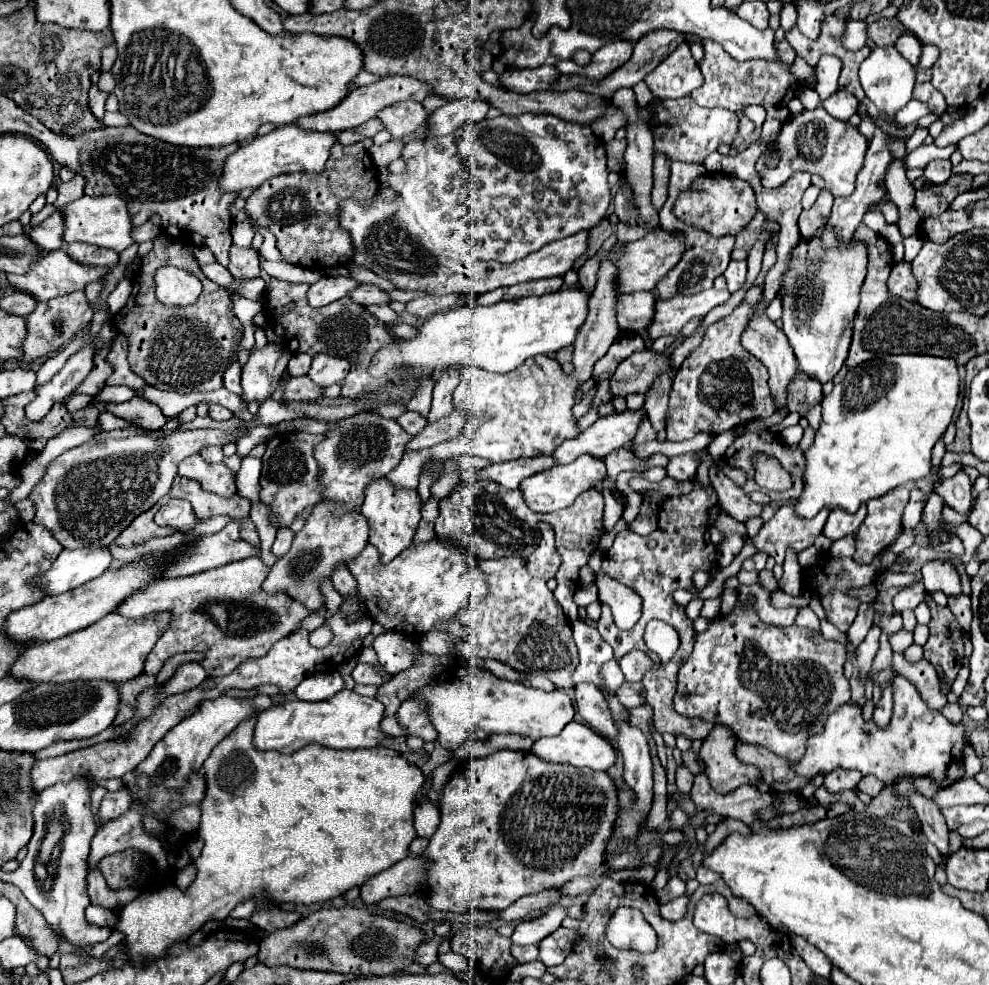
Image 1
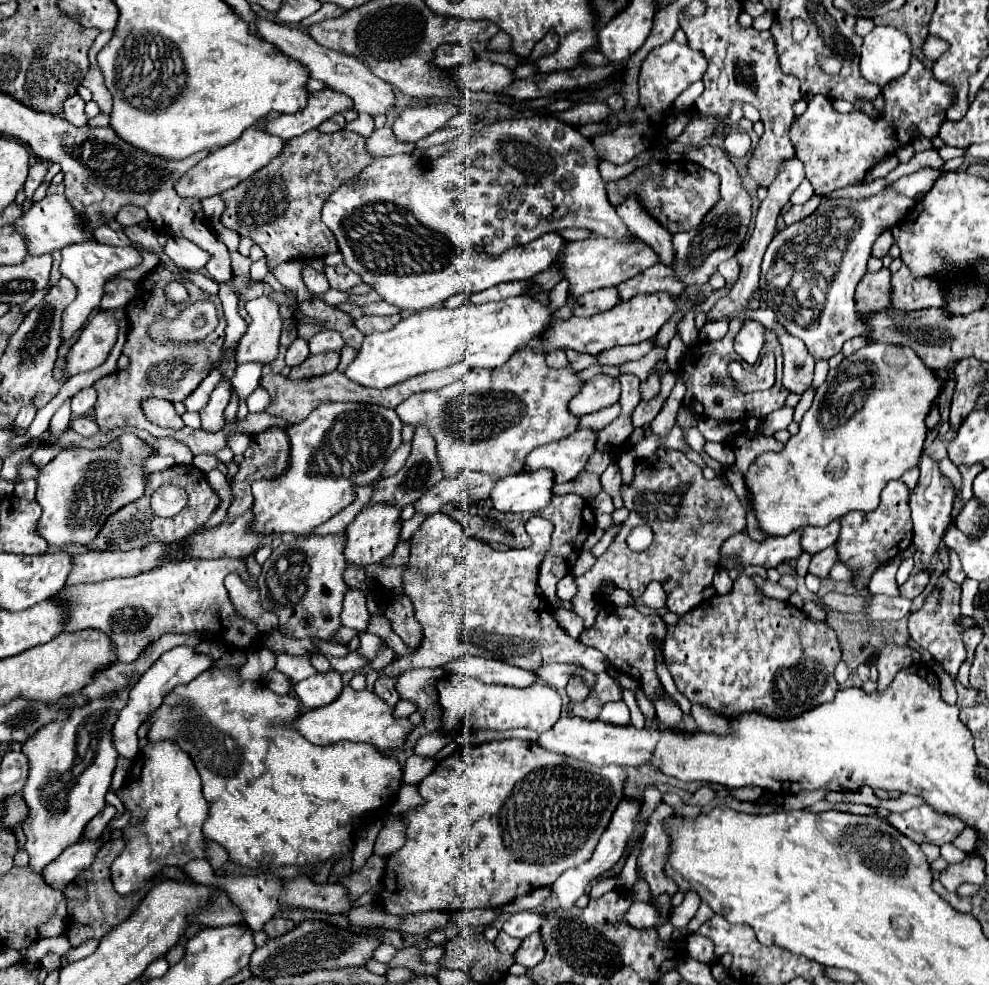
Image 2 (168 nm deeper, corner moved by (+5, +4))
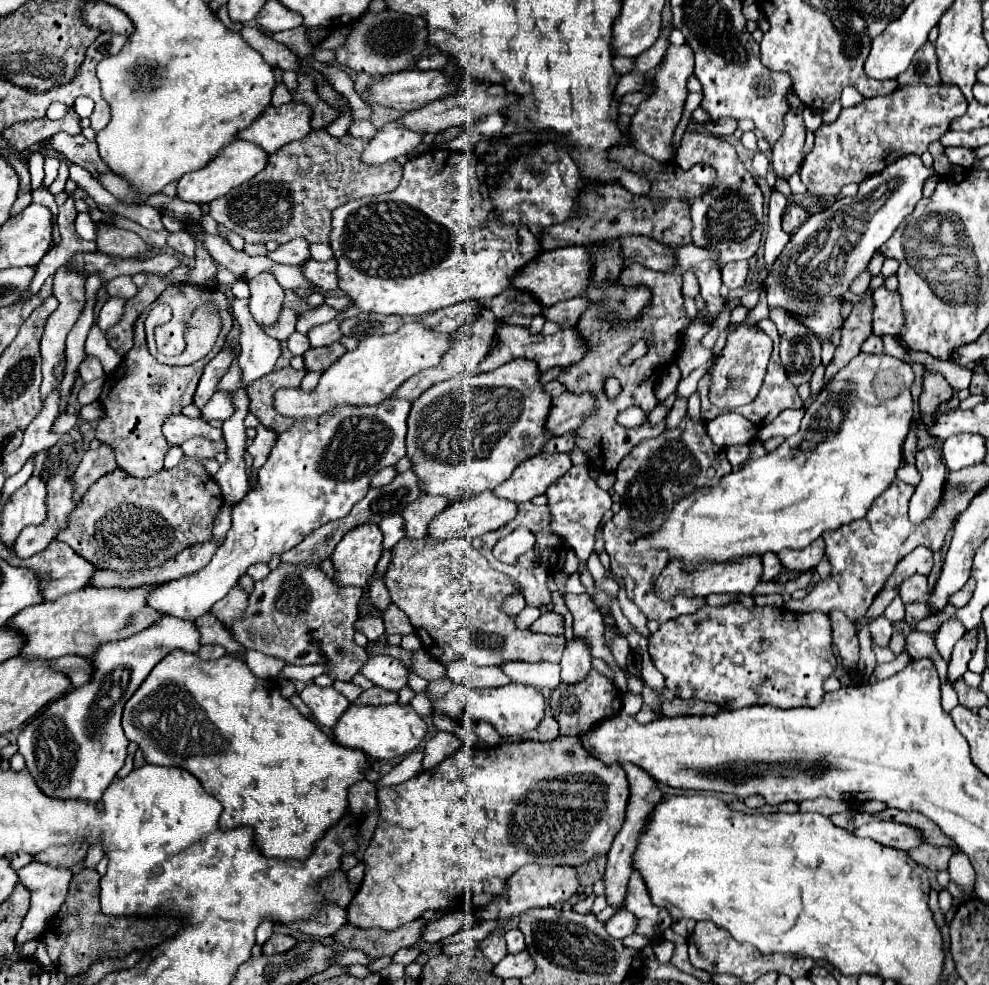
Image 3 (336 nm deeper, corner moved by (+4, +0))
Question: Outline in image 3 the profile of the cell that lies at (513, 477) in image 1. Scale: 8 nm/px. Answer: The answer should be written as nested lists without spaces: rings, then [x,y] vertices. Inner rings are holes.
[[[421,496],[401,516],[405,518],[405,530],[407,538],[423,538],[427,536],[427,528],[433,520],[433,516],[439,516],[449,506],[449,500],[445,496]]]

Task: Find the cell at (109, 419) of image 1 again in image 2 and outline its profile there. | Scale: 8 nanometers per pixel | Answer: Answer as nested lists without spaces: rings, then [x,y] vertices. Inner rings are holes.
[[[258,388],[258,390],[246,400],[246,406],[248,406],[250,412],[264,412],[264,408],[268,406],[268,394],[266,394],[262,388]]]

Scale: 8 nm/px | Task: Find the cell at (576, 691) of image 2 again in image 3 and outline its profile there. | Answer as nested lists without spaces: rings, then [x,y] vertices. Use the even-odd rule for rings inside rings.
[[[575,638],[565,646],[561,658],[561,680],[565,684],[577,684],[579,680],[585,680],[589,670],[591,670],[591,654],[587,642]]]

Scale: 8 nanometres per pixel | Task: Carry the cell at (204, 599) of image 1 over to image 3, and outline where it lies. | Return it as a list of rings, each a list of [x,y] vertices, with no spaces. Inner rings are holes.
[[[143,584],[141,588],[91,588],[85,586],[73,594],[65,594],[57,600],[47,600],[21,610],[7,626],[19,630],[25,638],[21,656],[25,658],[61,658],[65,654],[93,656],[101,644],[125,640],[153,626],[161,614],[153,608],[145,608],[145,592],[157,588],[157,584]]]

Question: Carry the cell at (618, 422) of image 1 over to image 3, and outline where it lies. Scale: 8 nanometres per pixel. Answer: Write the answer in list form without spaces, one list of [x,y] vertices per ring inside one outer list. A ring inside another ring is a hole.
[[[541,452],[525,462],[521,462],[511,478],[497,486],[493,492],[499,498],[513,502],[527,502],[537,494],[545,494],[547,488],[557,482],[571,468],[571,458],[567,452]]]

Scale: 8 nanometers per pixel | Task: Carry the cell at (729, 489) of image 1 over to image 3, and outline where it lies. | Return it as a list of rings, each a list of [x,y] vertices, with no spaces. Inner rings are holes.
[[[739,602],[721,604],[715,608],[703,606],[693,614],[683,614],[661,624],[649,640],[649,654],[655,662],[655,668],[665,676],[667,688],[677,698],[697,698],[713,702],[719,704],[719,708],[723,710],[739,710],[755,704],[769,704],[783,710],[821,704],[825,696],[823,682],[837,668],[837,656],[831,642],[831,624],[827,614],[801,614],[771,606],[745,608]]]

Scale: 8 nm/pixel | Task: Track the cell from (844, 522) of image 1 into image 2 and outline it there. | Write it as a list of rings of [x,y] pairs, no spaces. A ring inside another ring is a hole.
[[[834,520],[832,524],[824,526],[824,528],[804,528],[802,538],[800,538],[802,552],[808,552],[810,556],[822,552],[824,548],[828,548],[836,542],[838,532],[840,532],[840,522],[838,520]]]

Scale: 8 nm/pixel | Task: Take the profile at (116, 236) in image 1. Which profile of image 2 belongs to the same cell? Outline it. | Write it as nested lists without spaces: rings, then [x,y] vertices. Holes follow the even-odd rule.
[[[52,194],[42,198],[40,202],[32,202],[32,206],[14,222],[14,228],[22,234],[28,254],[32,256],[50,254],[54,250],[62,250],[68,244],[92,240],[92,230],[86,230],[82,226],[82,220],[72,212],[72,206],[68,204],[68,200],[64,200],[62,194]]]

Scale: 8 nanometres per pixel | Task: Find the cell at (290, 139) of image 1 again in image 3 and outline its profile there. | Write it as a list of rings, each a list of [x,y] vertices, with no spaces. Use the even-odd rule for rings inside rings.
[[[237,138],[213,162],[209,162],[205,168],[185,174],[177,182],[177,196],[181,200],[195,202],[195,204],[211,202],[211,200],[219,198],[219,196],[225,196],[231,188],[251,180],[255,174],[259,174],[267,166],[267,162],[269,162],[269,154],[263,148],[257,148],[255,144],[247,144],[247,140]]]

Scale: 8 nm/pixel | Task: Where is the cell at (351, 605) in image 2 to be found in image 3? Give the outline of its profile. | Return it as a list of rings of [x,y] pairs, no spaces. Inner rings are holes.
[[[359,616],[355,622],[355,630],[363,632],[371,642],[377,640],[379,636],[385,634],[385,626],[383,626],[383,618],[381,616]]]

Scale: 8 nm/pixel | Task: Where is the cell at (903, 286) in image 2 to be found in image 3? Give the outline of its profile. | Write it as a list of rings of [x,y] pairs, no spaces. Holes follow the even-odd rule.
[[[885,286],[873,292],[875,310],[873,310],[873,334],[893,334],[897,336],[901,324],[905,324],[905,316],[901,312],[901,296],[899,292],[889,292]]]

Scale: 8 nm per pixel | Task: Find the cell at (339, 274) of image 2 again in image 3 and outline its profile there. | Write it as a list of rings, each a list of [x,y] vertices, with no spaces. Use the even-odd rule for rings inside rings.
[[[307,260],[303,266],[303,274],[305,278],[309,278],[315,286],[319,286],[319,290],[329,292],[329,290],[337,290],[337,260],[329,260],[329,262],[317,262],[317,260]]]

